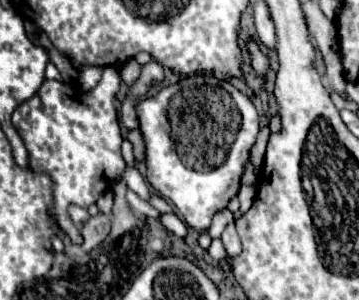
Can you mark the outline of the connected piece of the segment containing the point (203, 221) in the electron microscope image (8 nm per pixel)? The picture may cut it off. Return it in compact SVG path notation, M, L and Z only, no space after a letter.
M213 75L185 77L175 85L161 89L155 97L137 103L139 129L147 147L147 181L167 197L185 223L197 231L211 225L215 213L223 211L231 197L239 191L243 167L249 161L249 149L259 133L259 117L255 105L237 91L229 81L219 81Z

